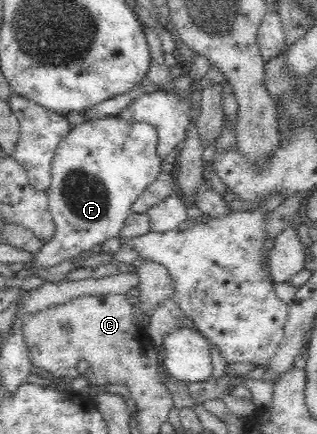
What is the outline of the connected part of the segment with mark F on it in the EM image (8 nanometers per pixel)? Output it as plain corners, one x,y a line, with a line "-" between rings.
108,116
70,128
53,156
50,186
46,191
49,213
53,218
55,236
45,243
29,263
33,269
51,268
78,253
91,251
93,246
103,244
110,238
120,237
121,230
132,213
135,200
142,196
145,188
161,176
162,159
157,155
158,132
152,124
129,121
121,117

